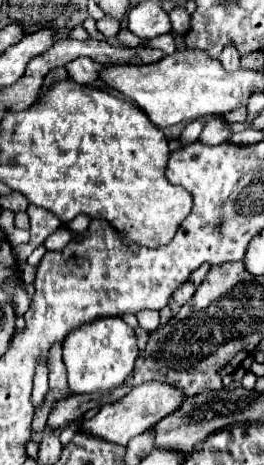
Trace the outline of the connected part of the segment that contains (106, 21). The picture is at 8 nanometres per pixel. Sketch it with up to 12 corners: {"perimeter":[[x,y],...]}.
{"perimeter":[[104,16],[96,22],[98,30],[108,38],[120,32],[120,20]]}

